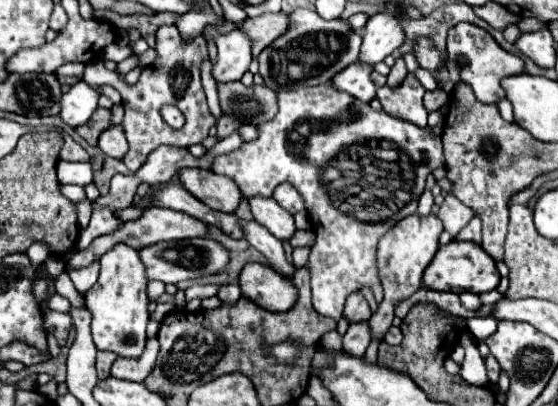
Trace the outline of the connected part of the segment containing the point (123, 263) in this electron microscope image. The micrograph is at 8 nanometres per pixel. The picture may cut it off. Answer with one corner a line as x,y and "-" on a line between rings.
116,243
100,259
100,277
94,287
86,291
86,309
92,315
92,339
96,349
114,351
120,357
140,357
146,345
148,323
148,295
146,295
146,267
138,249

